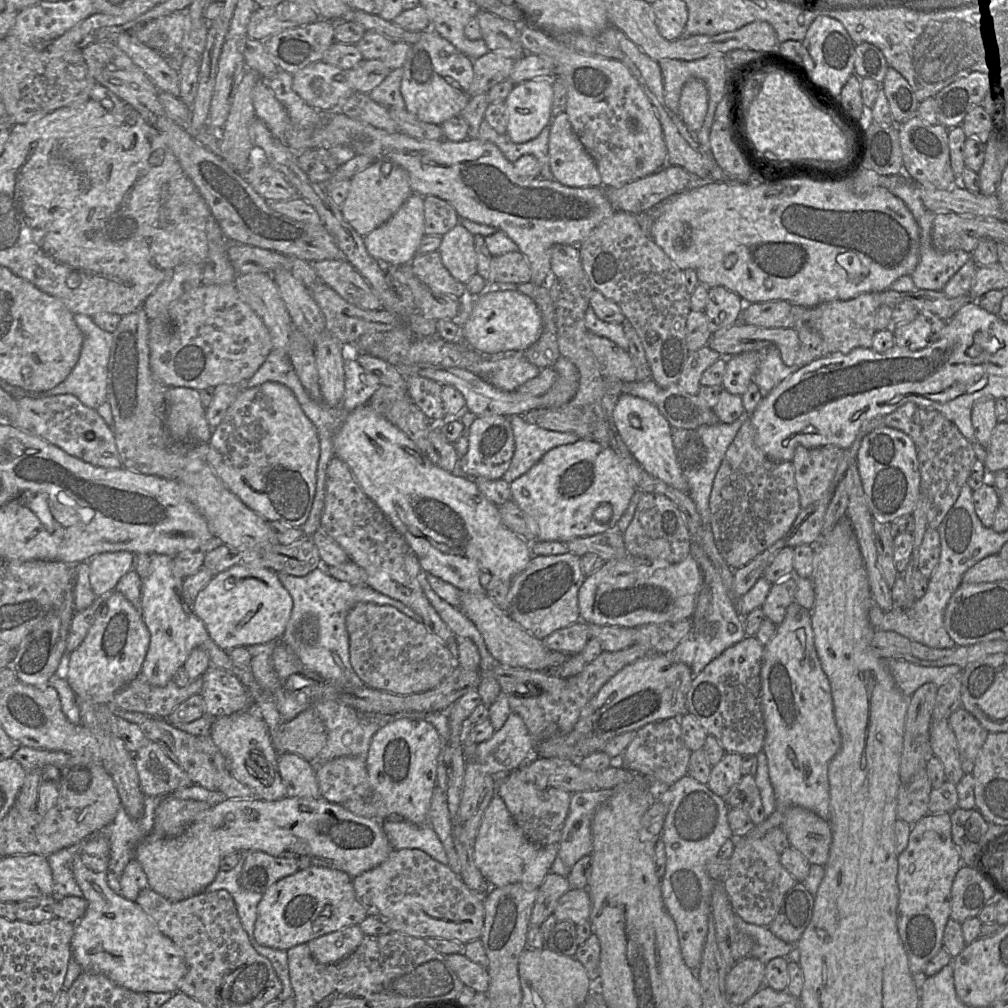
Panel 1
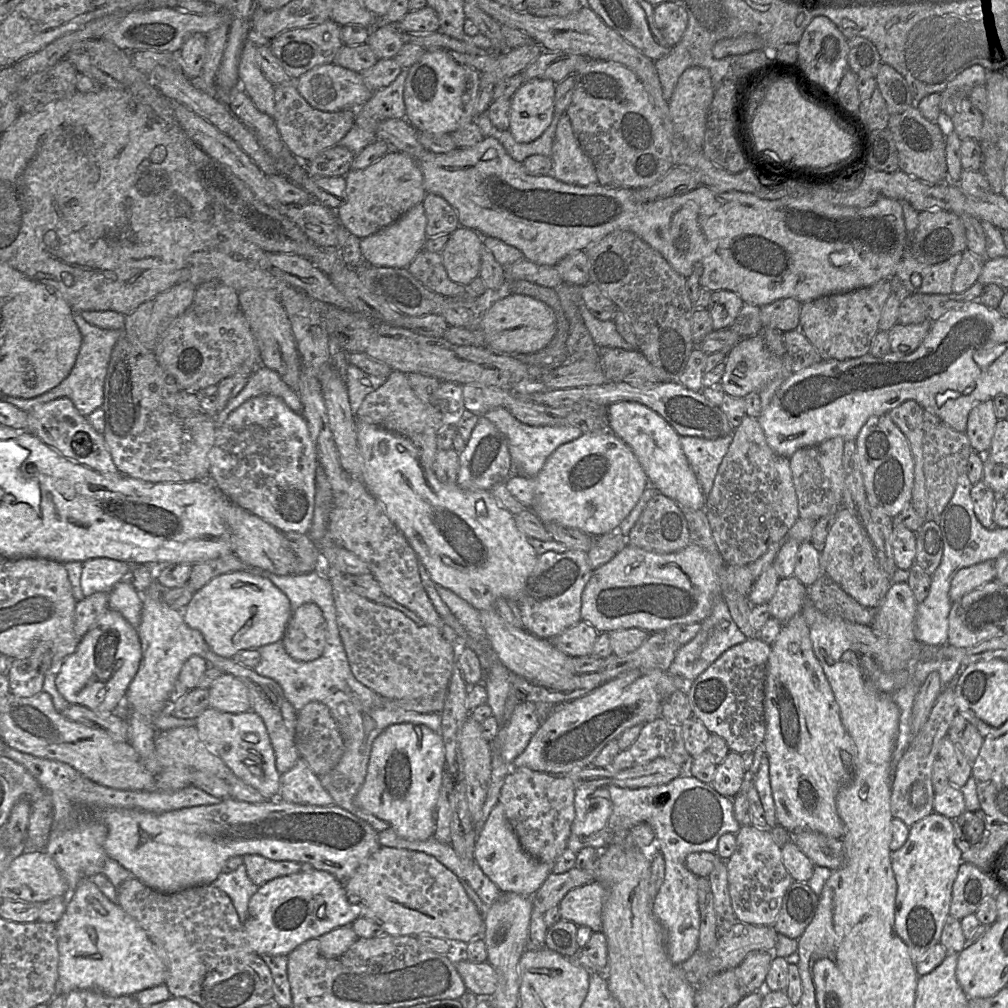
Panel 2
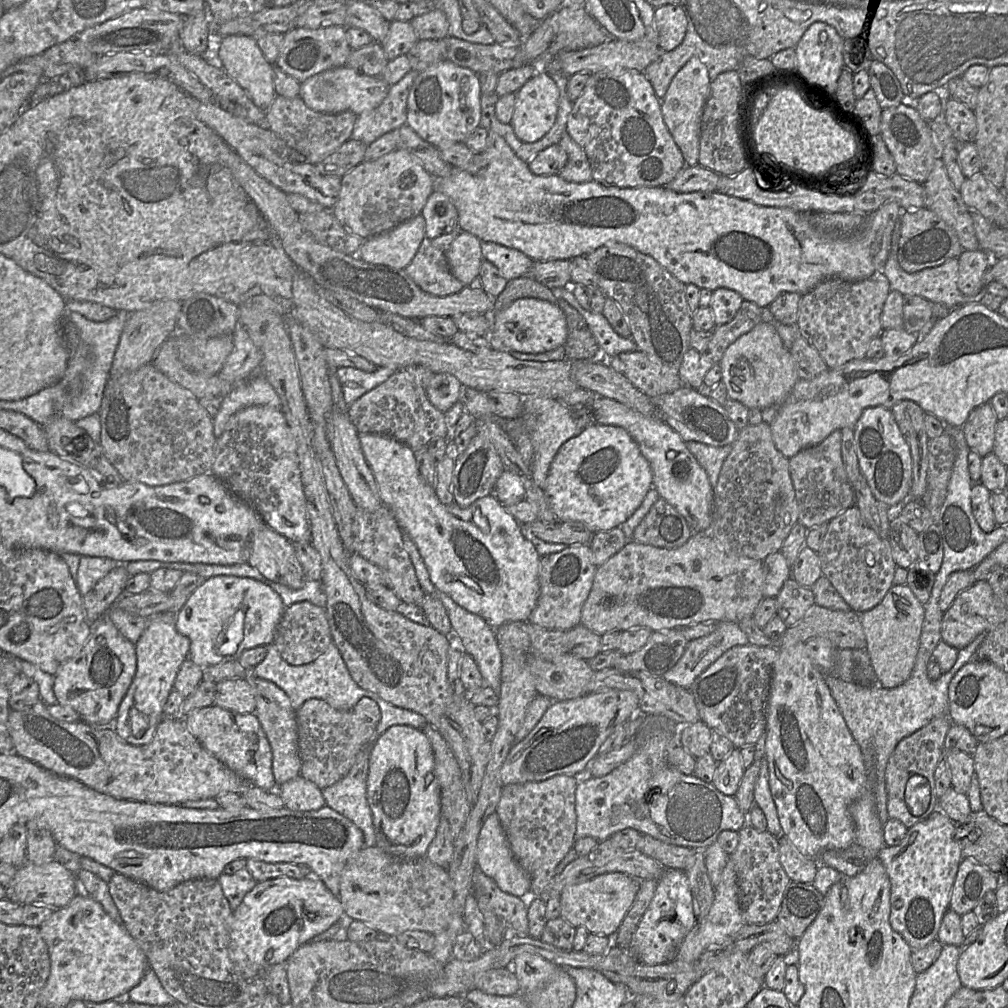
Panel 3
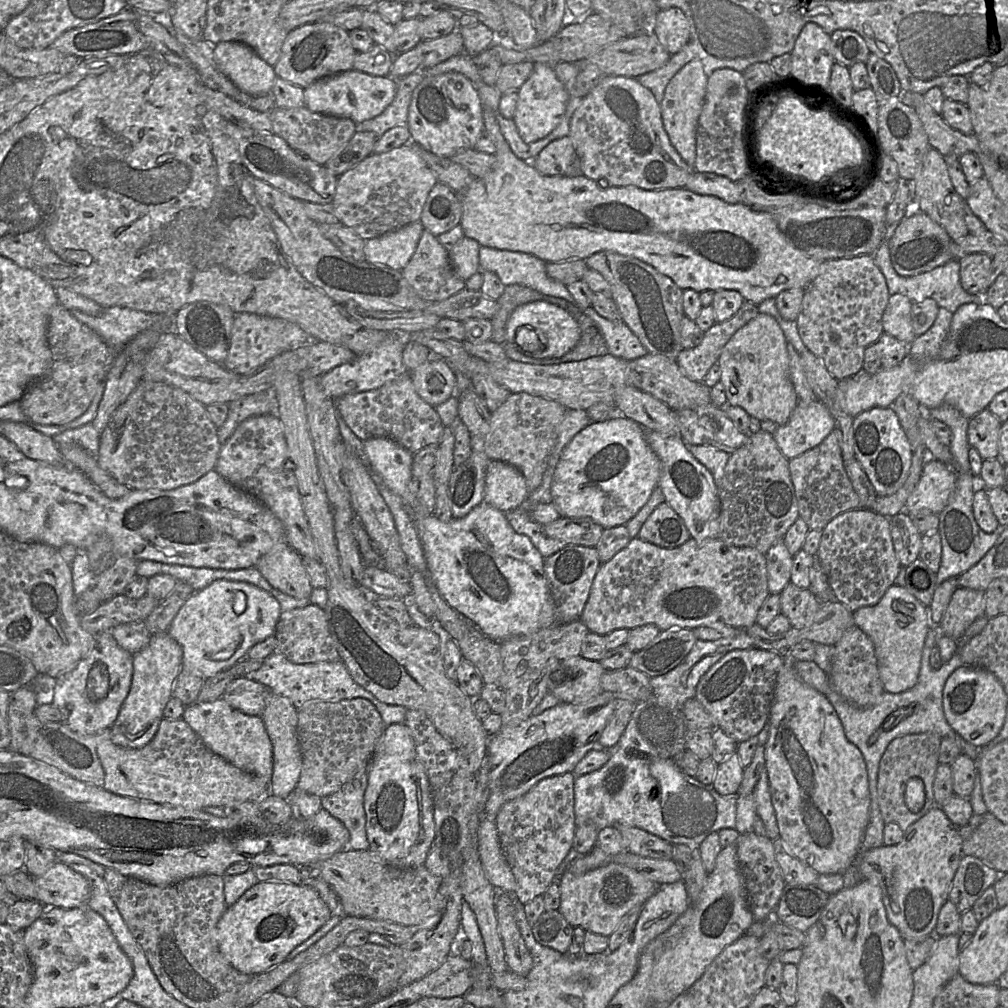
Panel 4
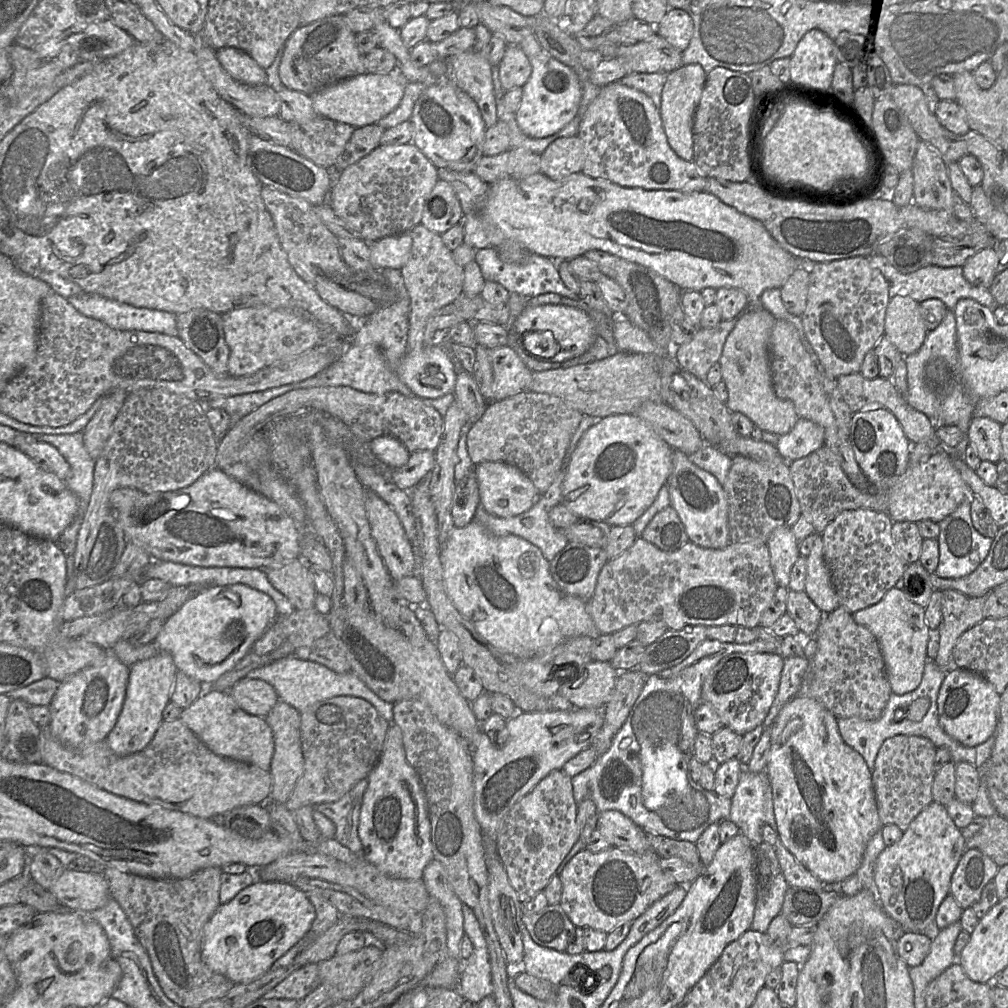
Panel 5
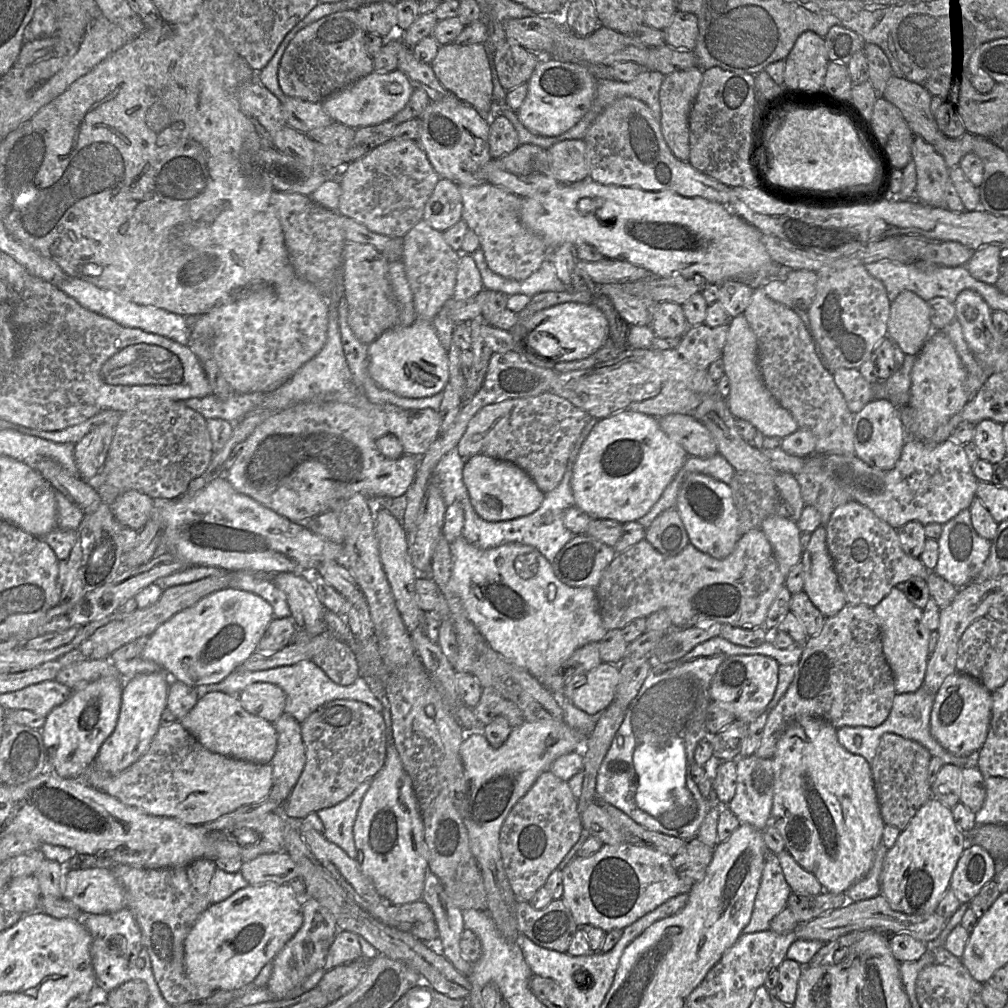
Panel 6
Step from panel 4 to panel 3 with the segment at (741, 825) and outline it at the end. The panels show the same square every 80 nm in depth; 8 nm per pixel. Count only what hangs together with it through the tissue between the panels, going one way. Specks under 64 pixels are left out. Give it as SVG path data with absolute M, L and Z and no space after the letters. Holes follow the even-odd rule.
M767 758L761 760L761 768L755 786L754 804L759 806L767 819L767 831L778 839L784 836L780 825L777 808L769 785L769 769Z

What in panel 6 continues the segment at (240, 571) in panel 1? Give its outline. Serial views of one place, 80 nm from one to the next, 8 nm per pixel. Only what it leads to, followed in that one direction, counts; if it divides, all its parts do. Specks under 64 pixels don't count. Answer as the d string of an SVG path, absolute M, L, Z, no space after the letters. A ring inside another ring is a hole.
M239 589L216 591L193 606L174 615L158 627L148 638L140 655L160 665L172 679L177 679L190 686L215 684L222 681L239 665L257 652L260 639L274 618L272 606L260 596Z

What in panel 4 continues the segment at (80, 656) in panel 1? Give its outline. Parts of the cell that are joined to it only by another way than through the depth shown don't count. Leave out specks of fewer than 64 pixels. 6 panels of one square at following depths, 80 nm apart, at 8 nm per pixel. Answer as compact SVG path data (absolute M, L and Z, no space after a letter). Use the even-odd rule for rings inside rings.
M111 631L95 634L95 646L73 669L56 679L52 705L61 715L61 723L82 735L92 735L109 728L116 720L127 697L133 676L133 657L121 648Z

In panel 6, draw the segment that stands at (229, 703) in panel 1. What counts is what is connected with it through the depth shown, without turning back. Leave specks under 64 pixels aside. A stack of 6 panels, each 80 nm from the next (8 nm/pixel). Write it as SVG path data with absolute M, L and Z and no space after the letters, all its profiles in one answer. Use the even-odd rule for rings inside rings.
M252 683L237 697L247 712L271 723L285 712L286 694L279 686L272 683Z

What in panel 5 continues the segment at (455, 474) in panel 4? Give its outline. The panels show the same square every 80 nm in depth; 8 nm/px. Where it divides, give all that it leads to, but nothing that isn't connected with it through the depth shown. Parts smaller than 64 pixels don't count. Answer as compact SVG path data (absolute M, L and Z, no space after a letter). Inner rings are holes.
M471 471L466 477L455 481L450 514L454 527L462 528L469 524L480 505L479 487L475 474Z

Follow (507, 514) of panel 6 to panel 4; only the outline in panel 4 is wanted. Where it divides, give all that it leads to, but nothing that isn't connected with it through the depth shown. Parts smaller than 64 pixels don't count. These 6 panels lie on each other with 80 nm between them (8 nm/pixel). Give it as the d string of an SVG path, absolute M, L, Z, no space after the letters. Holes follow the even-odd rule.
M490 461L485 475L484 502L506 513L518 509L530 491L523 474L513 465Z

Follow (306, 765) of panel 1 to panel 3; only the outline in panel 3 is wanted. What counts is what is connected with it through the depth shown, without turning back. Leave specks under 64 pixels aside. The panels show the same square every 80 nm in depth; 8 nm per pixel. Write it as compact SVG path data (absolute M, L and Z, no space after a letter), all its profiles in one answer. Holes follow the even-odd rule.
M301 775L278 786L284 806L293 811L314 811L325 806L321 789Z

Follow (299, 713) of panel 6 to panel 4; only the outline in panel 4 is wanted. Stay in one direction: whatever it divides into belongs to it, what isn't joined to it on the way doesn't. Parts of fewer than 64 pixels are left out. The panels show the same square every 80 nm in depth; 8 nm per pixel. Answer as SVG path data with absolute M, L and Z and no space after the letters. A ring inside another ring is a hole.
M276 650L264 660L263 665L259 669L244 677L258 681L271 692L288 698L296 709L300 709L307 702L313 700L339 702L346 699L365 698L376 707L386 727L391 724L404 724L407 708L386 704L377 699L353 680L342 660L294 664Z

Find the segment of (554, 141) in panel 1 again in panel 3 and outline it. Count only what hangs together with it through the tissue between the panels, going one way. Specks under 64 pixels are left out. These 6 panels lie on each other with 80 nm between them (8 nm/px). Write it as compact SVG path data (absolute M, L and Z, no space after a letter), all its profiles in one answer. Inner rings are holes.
M567 132L564 133L558 144L568 156L566 165L558 175L564 180L574 183L585 183L593 180L592 169L585 151Z

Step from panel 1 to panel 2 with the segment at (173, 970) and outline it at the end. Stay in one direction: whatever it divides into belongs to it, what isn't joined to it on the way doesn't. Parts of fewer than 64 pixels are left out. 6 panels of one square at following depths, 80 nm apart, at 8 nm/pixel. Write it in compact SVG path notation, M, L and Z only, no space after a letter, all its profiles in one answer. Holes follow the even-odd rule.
M83 878L69 894L66 909L55 923L59 953L56 994L88 989L106 996L120 997L164 984L165 965L139 924L118 904L111 902L89 878Z

